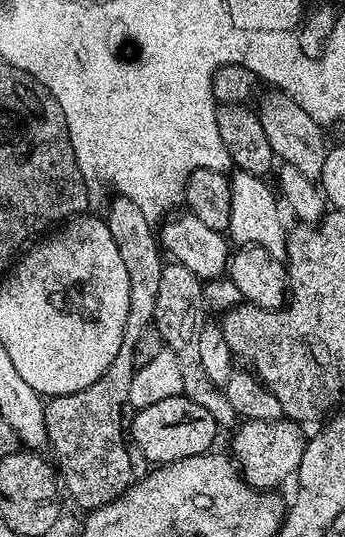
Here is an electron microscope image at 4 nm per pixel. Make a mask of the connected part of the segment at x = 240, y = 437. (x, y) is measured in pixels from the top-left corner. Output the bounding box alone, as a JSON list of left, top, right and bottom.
[229,417,307,491]

